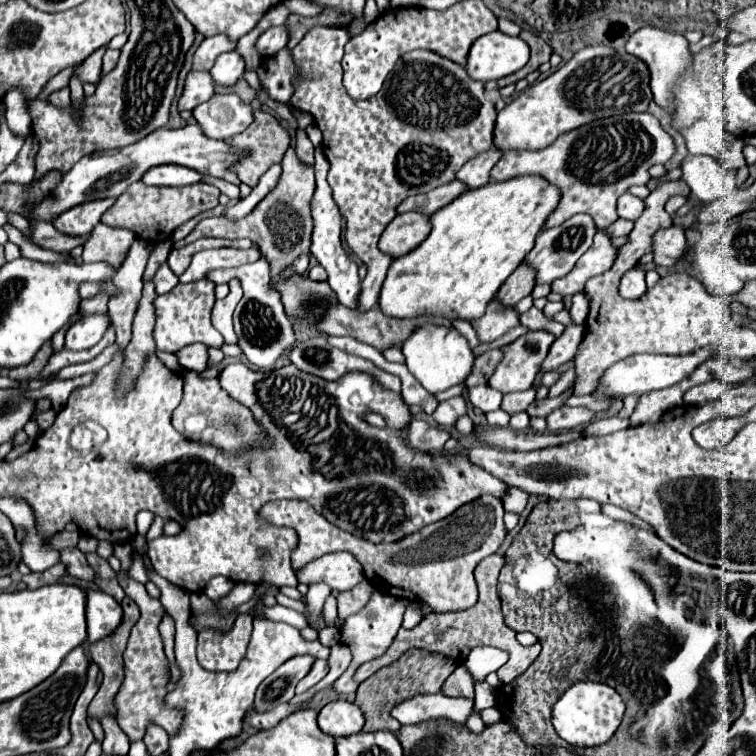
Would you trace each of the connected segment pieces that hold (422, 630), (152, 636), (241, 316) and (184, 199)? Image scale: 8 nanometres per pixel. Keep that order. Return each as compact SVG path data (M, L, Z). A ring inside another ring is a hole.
M490 555L486 557L484 561L478 563L474 575L476 575L476 583L478 583L478 591L480 591L480 597L478 597L478 603L466 611L458 611L458 613L428 613L414 629L402 629L398 631L398 635L394 637L392 645L388 647L388 651L374 659L374 661L368 661L364 665L360 665L354 673L354 681L356 683L362 683L364 679L368 679L372 673L376 673L380 667L384 665L390 665L394 663L404 651L412 649L412 647L420 647L420 649L428 649L428 651L436 651L436 653L442 653L446 657L452 657L456 661L464 661L468 651L476 645L494 645L498 649L504 649L506 653L510 653L510 665L504 665L504 683L510 683L514 681L520 673L524 673L532 661L540 655L542 647L540 643L532 645L532 647L522 647L518 641L516 641L516 631L512 631L506 623L504 623L504 615L502 615L502 607L500 607L500 595L498 595L498 577L500 575L500 569L504 567L504 557L500 555Z
M130 543L114 545L114 555L122 561L118 581L120 581L122 589L126 591L126 595L136 601L142 615L140 615L138 623L132 627L128 647L124 651L124 673L126 673L126 677L124 677L124 683L122 683L114 703L116 703L116 719L118 719L118 725L122 727L122 731L128 735L130 741L140 741L144 737L148 723L158 723L168 731L168 735L174 735L178 731L180 723L182 723L182 713L178 709L168 709L164 705L166 683L168 683L168 659L164 655L162 639L160 639L160 633L158 633L158 623L162 619L162 605L160 605L158 599L152 599L146 593L142 583L136 583L136 581L126 577L126 571L132 563L130 553L132 553Z
M258 259L256 263L250 263L250 265L214 270L208 273L208 279L214 281L216 285L228 283L232 277L238 277L244 289L244 297L240 299L234 311L234 331L238 335L238 347L242 349L248 363L256 365L258 369L274 369L276 361L282 359L294 347L296 335L290 325L290 319L286 317L278 291L270 289L268 263L266 259Z
M142 179L132 183L116 203L102 215L102 221L112 227L126 227L150 243L170 239L172 231L194 215L219 204L220 191L208 183L192 183L192 187L148 187Z

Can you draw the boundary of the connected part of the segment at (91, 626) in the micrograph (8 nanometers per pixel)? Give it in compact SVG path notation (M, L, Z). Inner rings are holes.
M86 589L86 625L88 625L88 641L100 641L104 635L110 635L122 621L122 607L104 591Z

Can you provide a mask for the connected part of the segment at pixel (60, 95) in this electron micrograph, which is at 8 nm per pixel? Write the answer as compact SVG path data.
M69 87L62 88L59 91L52 93L49 101L57 107L67 108L70 105L70 89Z

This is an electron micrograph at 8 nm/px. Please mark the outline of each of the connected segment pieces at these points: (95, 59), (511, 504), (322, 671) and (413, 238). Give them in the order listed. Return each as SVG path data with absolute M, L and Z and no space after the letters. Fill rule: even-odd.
M100 47L96 53L92 53L88 59L84 59L84 63L76 65L74 75L76 79L80 79L82 83L98 83L100 79L100 67L102 67L102 55L106 53L106 47Z
M508 485L506 495L502 499L504 510L520 515L527 505L528 498L528 493Z
M316 659L314 665L312 665L312 669L310 669L310 673L298 683L296 693L304 693L304 691L308 691L310 687L314 687L326 673L328 673L328 663L326 663L324 659Z
M422 213L396 215L380 237L380 243L378 243L380 251L390 255L392 259L410 253L428 237L430 233L428 219L430 217Z

